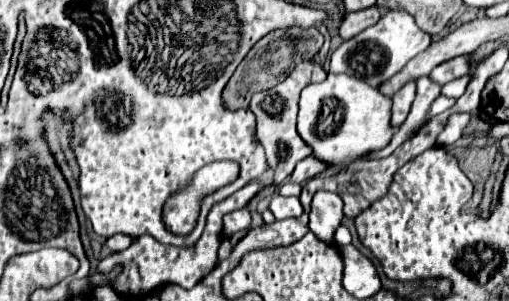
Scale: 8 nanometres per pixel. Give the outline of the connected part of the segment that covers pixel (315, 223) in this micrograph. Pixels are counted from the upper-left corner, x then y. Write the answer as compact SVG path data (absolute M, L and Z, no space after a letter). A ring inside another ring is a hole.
M317 191L311 203L311 231L325 243L335 243L335 231L343 219L343 201L331 191Z

